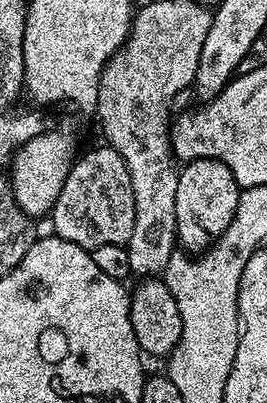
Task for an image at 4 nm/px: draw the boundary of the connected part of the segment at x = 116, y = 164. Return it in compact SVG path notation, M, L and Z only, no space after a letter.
M101 145L81 155L71 166L50 213L55 235L88 251L105 244L126 245L135 224L135 197L127 165L115 149Z

